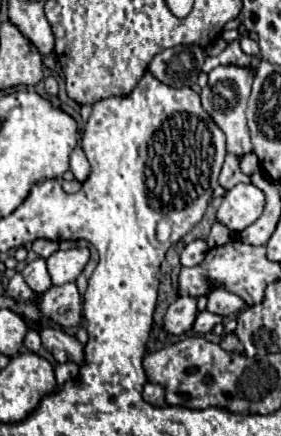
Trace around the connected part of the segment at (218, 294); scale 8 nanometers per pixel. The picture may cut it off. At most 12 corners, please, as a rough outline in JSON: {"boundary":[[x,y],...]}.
{"boundary":[[223,289],[209,295],[207,311],[227,317],[239,313],[241,297]]}

